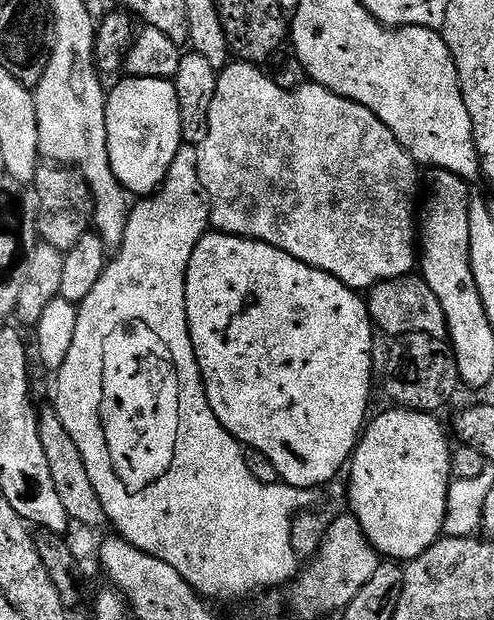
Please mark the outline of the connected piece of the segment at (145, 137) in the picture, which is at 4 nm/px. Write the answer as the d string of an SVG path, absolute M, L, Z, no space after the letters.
M123 77L107 96L105 129L111 168L123 190L135 197L154 195L166 181L177 149L184 146L174 82L153 77Z

